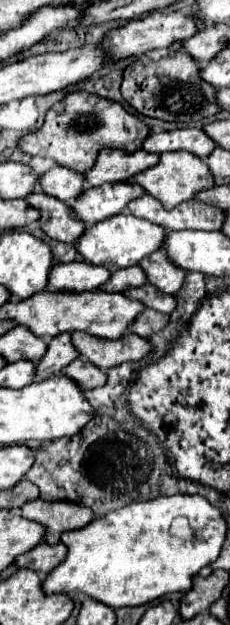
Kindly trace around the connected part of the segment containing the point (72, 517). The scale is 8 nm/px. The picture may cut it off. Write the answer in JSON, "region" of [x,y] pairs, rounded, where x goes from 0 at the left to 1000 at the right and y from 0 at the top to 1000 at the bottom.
{"region":[[[148,798],[104,805],[87,814],[96,814],[96,827],[191,840],[200,846],[191,866],[217,872],[252,869],[278,850],[374,843],[417,827],[400,814],[330,805],[287,805],[287,802],[209,805],[183,798]]]}

